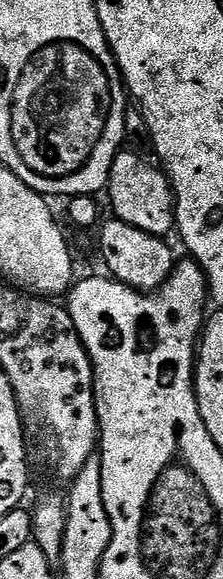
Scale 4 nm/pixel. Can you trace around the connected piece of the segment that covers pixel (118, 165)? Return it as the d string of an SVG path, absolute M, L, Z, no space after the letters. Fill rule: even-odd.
M121 150L115 155L111 167L111 177L107 179L106 195L111 195L111 208L118 219L129 226L137 226L137 230L145 230L145 234L162 236L172 235L175 228L175 192L162 167L142 160L135 150ZM155 167L155 168L154 168Z

